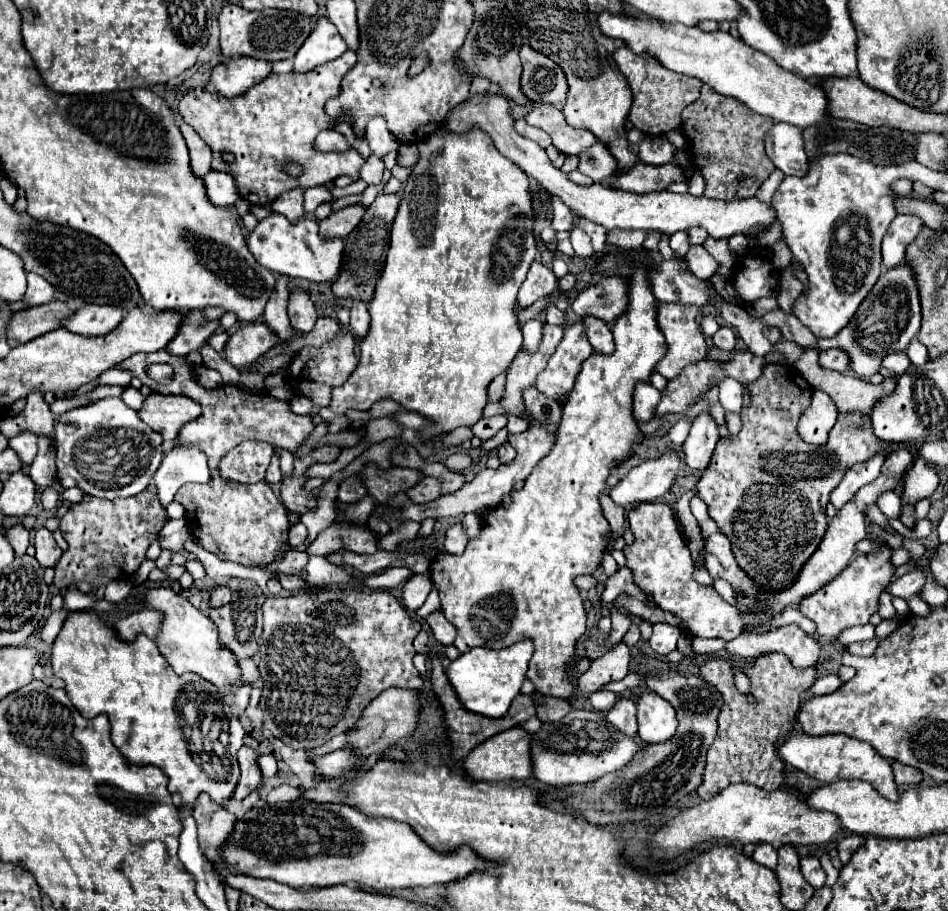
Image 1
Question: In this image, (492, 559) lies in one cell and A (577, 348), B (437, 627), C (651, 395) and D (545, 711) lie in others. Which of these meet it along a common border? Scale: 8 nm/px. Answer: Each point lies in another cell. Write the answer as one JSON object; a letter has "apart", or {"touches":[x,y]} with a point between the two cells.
{"A":{"touches":[578,372]},"B":{"touches":[450,623]},"C":{"touches":[633,395]},"D":{"touches":[558,696]}}

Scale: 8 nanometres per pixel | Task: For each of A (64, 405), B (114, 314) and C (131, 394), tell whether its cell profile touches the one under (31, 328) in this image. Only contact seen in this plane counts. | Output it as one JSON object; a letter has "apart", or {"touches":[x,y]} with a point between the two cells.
{"A":"apart","B":{"touches":[68,317]},"C":"apart"}

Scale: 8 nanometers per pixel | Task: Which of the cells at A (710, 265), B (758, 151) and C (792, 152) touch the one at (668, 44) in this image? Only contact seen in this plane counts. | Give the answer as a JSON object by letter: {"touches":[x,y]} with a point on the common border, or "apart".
{"A":"apart","B":{"touches":[740,101]},"C":{"touches":[789,123]}}

